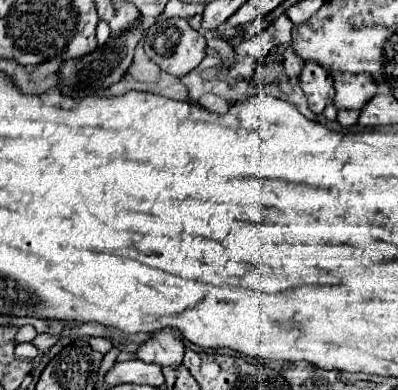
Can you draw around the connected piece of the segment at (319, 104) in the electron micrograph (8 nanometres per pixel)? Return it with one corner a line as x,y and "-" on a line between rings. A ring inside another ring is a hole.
307,63
301,71
301,89
307,95
309,109
319,115
327,105
333,103
335,97
335,87
333,87
333,77
329,71
315,63

